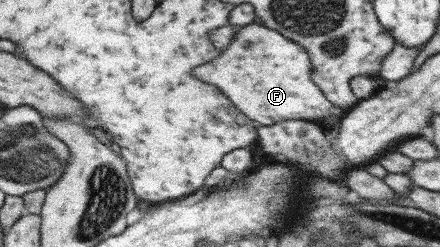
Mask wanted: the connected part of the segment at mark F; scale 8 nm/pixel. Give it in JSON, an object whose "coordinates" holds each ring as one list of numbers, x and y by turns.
{"coordinates":[[258,22,238,27,232,38,217,58,193,68,191,76,217,86,249,120,267,126,281,120,323,120,339,112,313,84,311,63,302,46]]}

